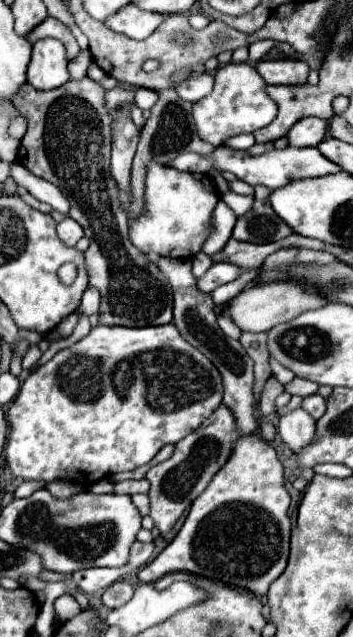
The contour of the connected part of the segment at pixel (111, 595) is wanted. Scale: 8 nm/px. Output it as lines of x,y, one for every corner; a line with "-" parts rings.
116,581
116,583
112,583
112,585
104,591
104,595
102,595
104,607
116,609
116,607
128,603
128,601
132,599
132,595
134,595
134,589
136,589
136,587
134,587
130,581

